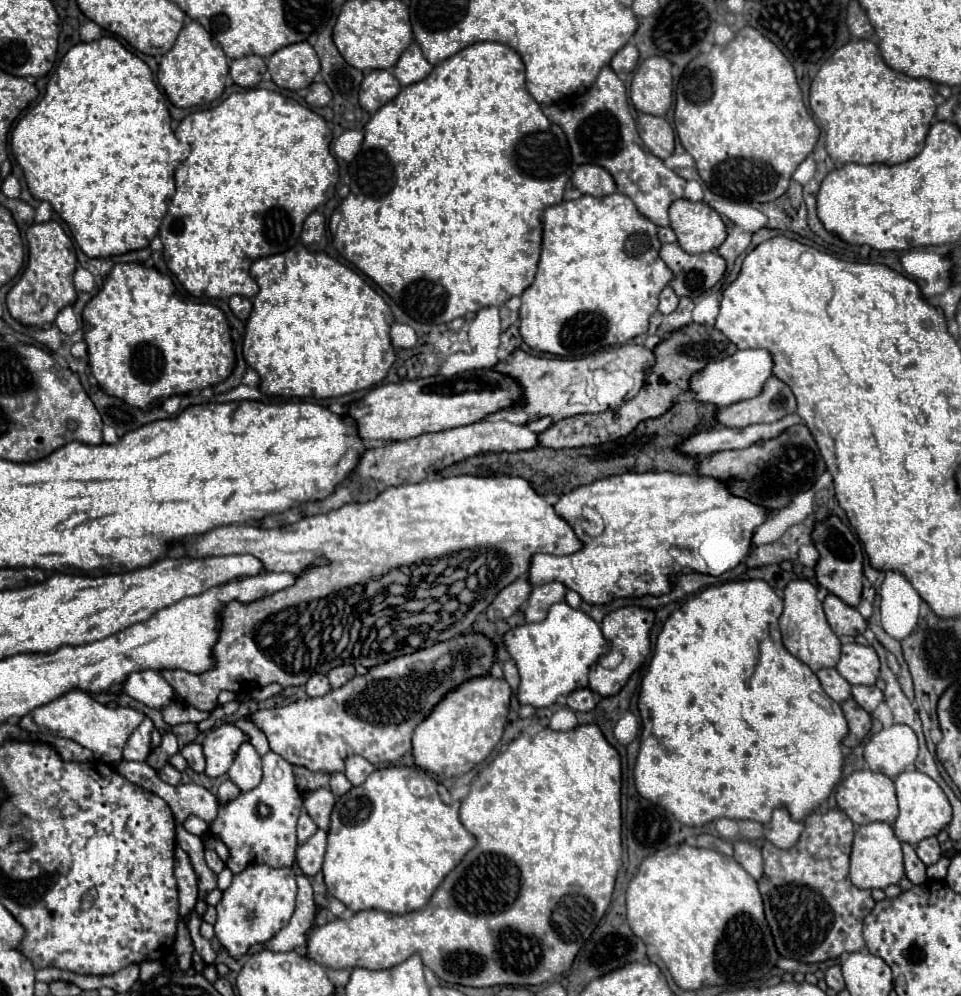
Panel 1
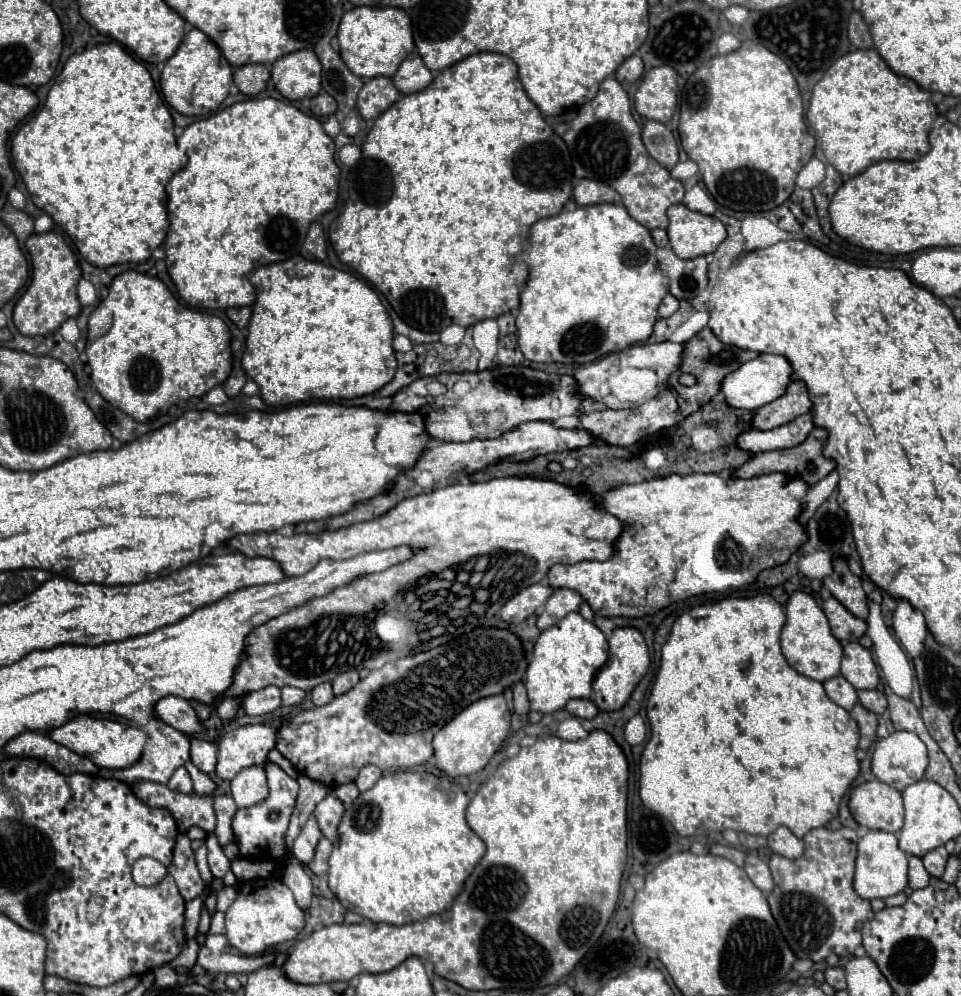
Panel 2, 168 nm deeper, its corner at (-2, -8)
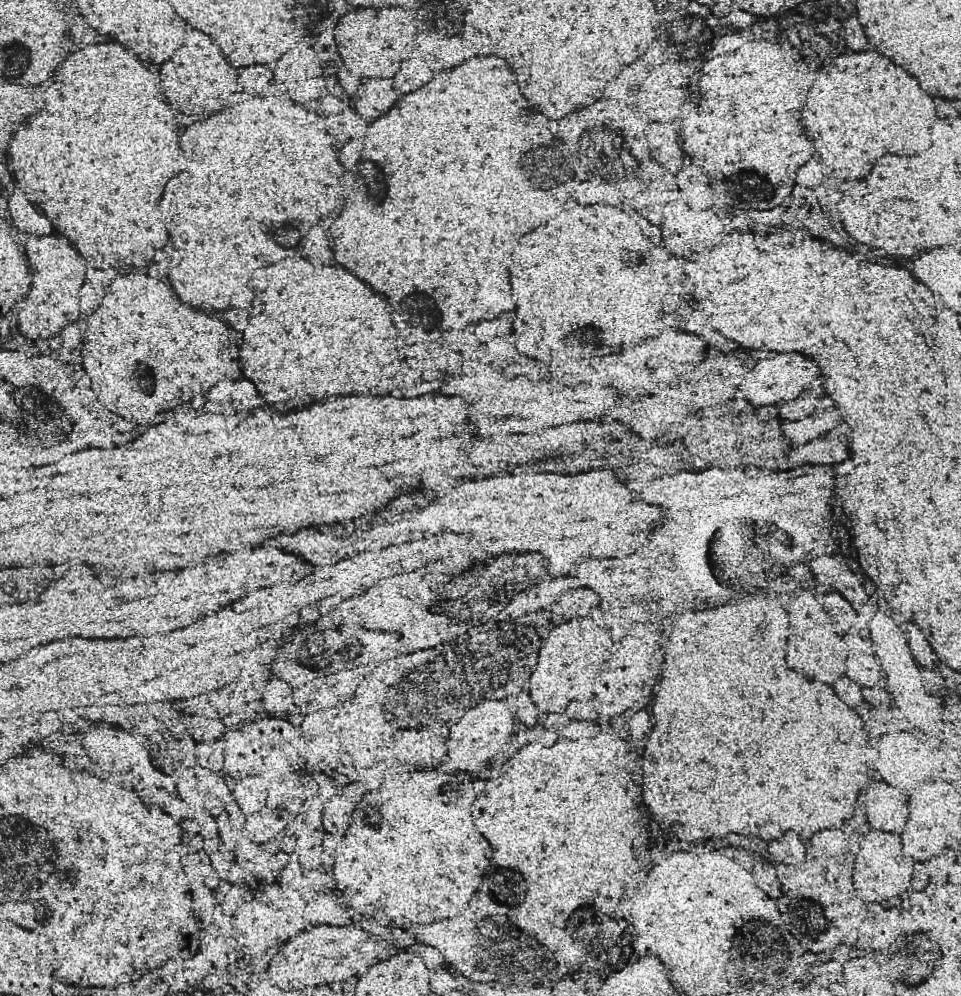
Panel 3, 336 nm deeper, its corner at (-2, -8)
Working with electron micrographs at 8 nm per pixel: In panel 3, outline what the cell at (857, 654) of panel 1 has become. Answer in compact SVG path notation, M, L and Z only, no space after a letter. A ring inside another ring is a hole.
M855 632L845 634L843 640L847 644L847 664L845 664L847 676L861 686L873 686L879 678L879 664L875 660L871 646L863 642Z

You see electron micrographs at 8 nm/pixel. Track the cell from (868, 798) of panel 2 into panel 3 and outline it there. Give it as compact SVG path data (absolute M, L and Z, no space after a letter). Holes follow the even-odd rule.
M879 780L873 782L865 794L865 814L867 822L875 830L899 834L907 816L907 798L899 788L893 788L891 784Z

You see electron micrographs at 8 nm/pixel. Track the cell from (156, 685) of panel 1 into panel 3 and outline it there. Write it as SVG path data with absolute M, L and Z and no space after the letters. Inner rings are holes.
M201 716L189 718L189 720L187 720L187 728L189 728L189 732L191 732L193 742L211 744L211 742L215 742L217 738L221 738L221 732L217 730L215 722L209 720L209 718L201 718Z

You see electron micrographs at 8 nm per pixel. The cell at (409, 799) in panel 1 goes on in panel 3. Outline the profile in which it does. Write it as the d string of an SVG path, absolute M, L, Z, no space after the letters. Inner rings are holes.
M403 770L393 774L377 792L363 792L357 798L357 808L353 812L353 824L349 822L349 828L343 836L343 842L339 840L339 850L335 854L335 884L337 890L341 892L345 904L359 916L363 916L365 920L385 928L385 930L401 930L401 932L409 932L413 928L429 928L429 924L437 924L441 920L449 920L459 916L461 912L465 912L473 892L475 892L475 884L477 878L481 876L481 872L489 866L489 860L493 856L491 844L487 842L485 836L481 836L477 832L477 828L471 822L471 804L475 802L475 792L471 790L471 782L465 774L445 774L439 770Z

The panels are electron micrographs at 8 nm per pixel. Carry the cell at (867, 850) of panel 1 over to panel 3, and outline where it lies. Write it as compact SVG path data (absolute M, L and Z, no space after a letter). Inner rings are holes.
M869 828L859 840L857 854L853 860L851 880L853 880L853 888L855 888L857 898L865 904L871 904L871 902L883 902L887 898L901 896L901 892L911 886L913 864L915 864L913 860L903 856L901 842L895 834Z

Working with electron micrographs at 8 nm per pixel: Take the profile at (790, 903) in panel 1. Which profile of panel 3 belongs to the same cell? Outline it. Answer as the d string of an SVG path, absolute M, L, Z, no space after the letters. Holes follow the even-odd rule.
M821 830L805 842L805 862L775 866L783 886L783 896L777 898L777 912L803 950L825 954L837 950L841 944L851 944L859 938L861 924L869 920L867 906L855 896L851 884L855 846L857 838L853 834L843 830Z

